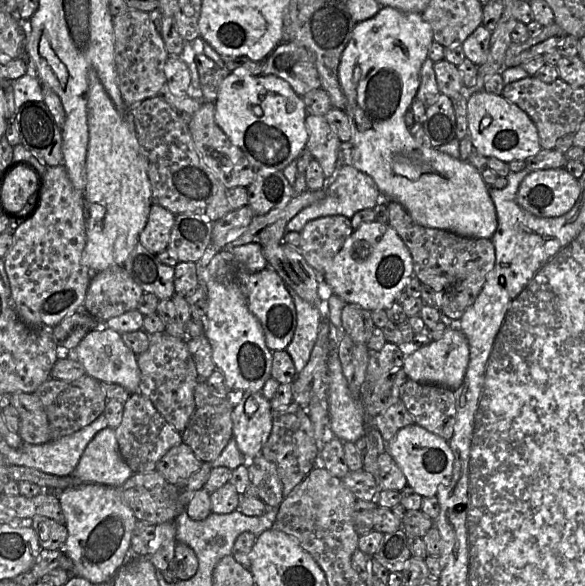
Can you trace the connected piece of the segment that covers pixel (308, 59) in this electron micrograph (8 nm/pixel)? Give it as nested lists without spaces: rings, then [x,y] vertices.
[[[281,42],[263,61],[262,75],[275,75],[290,84],[299,95],[304,96],[321,88],[314,56],[295,42]]]

